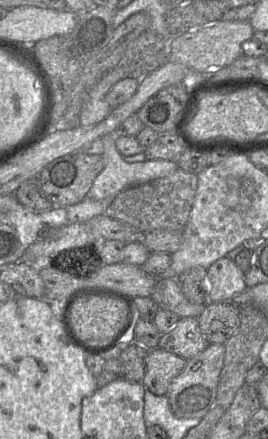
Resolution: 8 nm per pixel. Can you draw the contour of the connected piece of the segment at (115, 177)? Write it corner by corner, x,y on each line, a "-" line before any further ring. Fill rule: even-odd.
107,134
102,137
104,167
95,178
87,195
88,198
95,200
114,198
129,187
166,177
179,168
176,161
169,160
127,163
116,148
115,137
115,134

